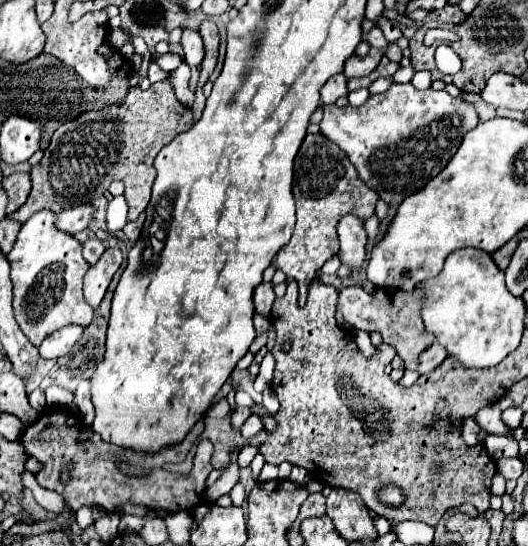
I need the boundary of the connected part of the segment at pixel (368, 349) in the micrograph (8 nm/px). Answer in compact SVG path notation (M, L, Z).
M358 330L354 332L354 335L355 342L365 357L369 358L376 353L375 347L370 341L369 333Z

